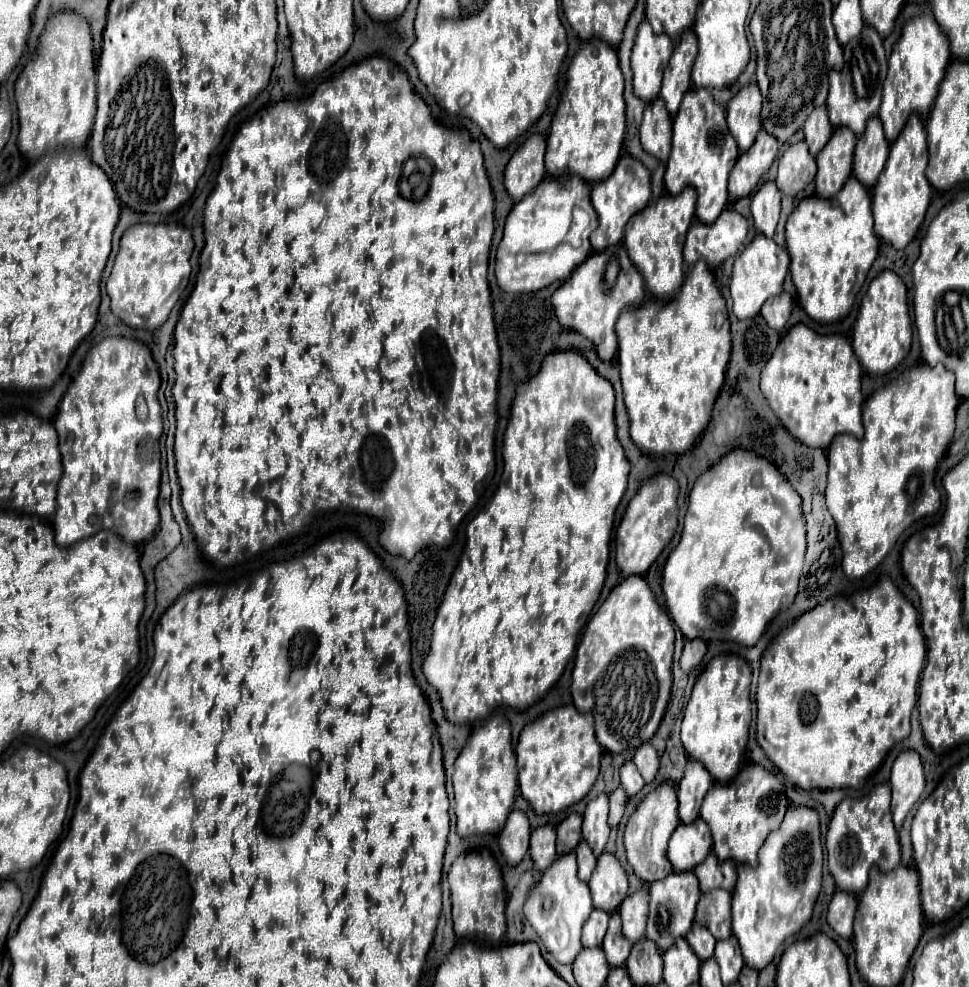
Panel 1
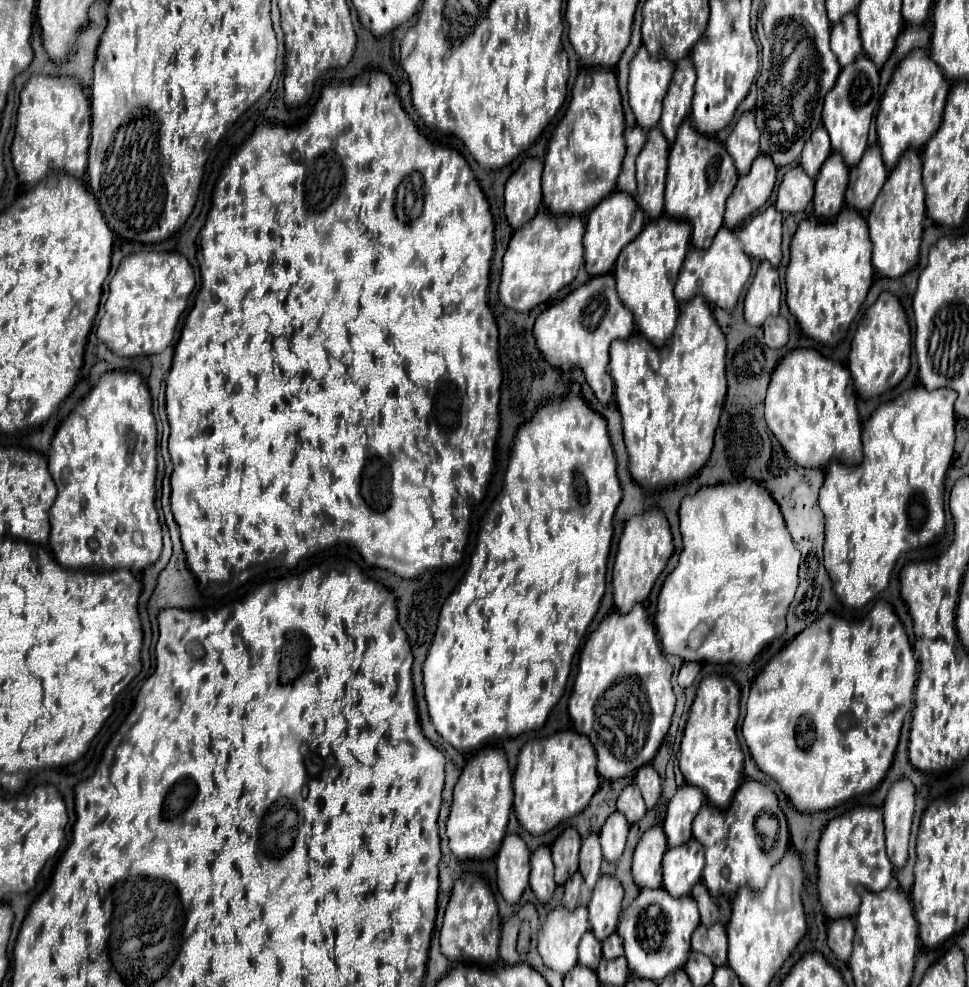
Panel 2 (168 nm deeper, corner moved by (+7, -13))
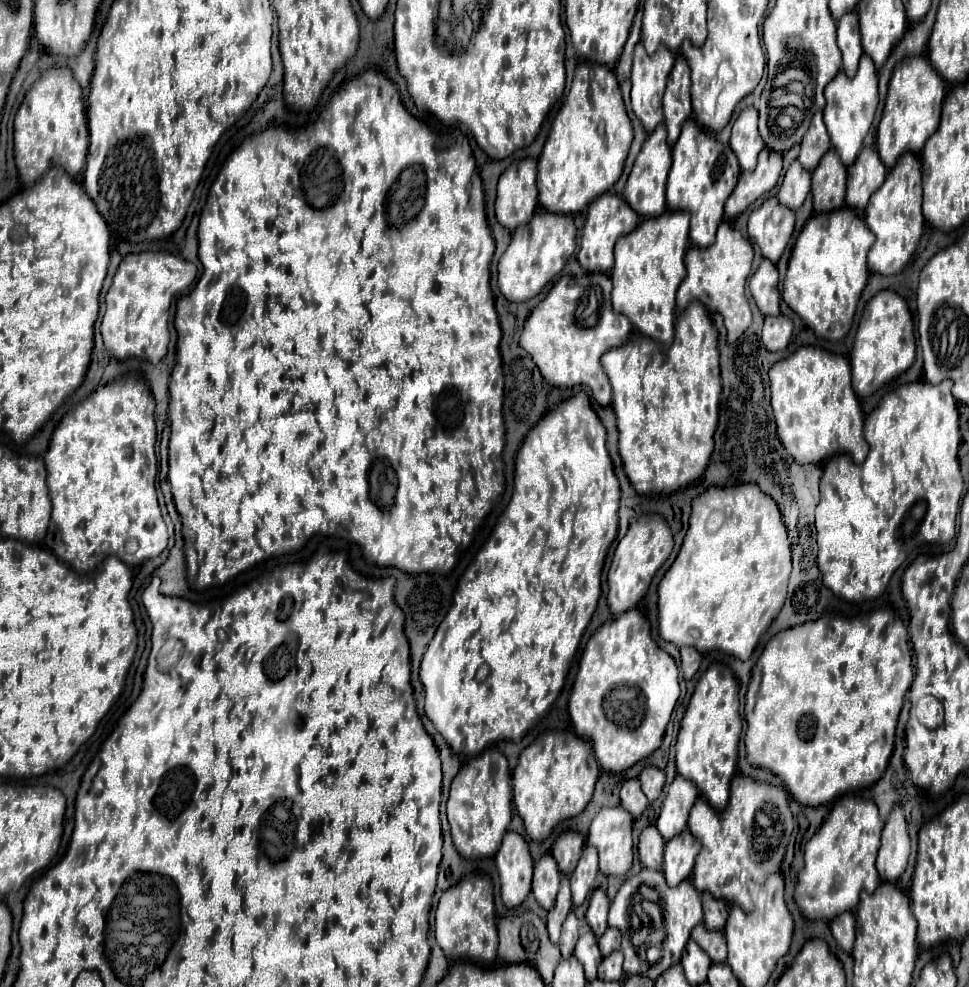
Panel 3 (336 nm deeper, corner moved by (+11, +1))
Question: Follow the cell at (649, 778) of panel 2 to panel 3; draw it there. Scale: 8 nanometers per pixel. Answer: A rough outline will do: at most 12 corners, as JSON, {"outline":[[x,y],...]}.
{"outline":[[656,766],[640,772],[646,798],[654,802],[662,794],[664,772]]}

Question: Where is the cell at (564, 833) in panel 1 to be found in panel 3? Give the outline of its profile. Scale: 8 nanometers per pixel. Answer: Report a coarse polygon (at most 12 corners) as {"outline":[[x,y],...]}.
{"outline":[[566,830],[556,838],[552,856],[562,874],[572,874],[584,836]]}

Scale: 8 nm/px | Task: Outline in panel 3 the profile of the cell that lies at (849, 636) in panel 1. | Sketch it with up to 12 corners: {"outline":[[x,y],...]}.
{"outline":[[888,606],[778,632],[748,762],[804,806],[872,786],[912,678]]}

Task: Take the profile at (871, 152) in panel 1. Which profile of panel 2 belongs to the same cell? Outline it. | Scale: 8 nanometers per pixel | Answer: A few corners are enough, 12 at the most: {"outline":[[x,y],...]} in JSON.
{"outline":[[880,148],[864,152],[850,170],[846,206],[866,214],[888,170]]}

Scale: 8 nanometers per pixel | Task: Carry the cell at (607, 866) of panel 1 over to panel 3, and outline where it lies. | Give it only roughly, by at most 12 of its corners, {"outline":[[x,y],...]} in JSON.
{"outline":[[604,888],[590,896],[586,920],[598,938],[608,928]]}

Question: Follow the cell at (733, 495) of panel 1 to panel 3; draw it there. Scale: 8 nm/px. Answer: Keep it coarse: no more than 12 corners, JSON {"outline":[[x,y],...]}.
{"outline":[[756,484],[692,500],[658,632],[748,660],[790,540]]}

